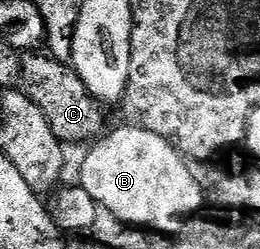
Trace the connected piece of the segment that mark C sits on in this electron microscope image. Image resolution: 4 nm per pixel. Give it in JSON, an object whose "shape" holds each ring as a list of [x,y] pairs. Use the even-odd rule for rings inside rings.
{"shape":[[[25,50],[20,53],[20,57],[20,87],[25,95],[31,98],[31,102],[35,102],[35,106],[39,106],[39,110],[43,110],[51,130],[62,142],[89,139],[92,141],[106,131],[106,109],[100,100],[96,100],[89,93],[83,78],[79,78],[72,63],[56,60],[54,56],[41,50]]]}

